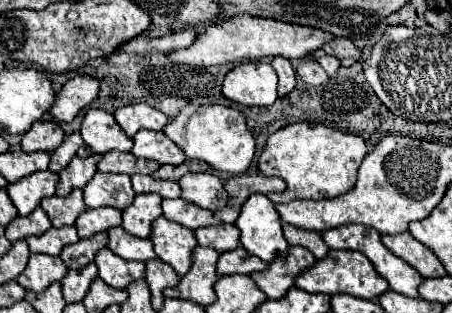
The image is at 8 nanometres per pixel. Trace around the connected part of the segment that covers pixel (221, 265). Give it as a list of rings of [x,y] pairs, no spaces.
[[[243,247],[221,253],[219,261],[217,261],[219,275],[235,275],[235,273],[249,275],[253,271],[263,271],[265,267],[267,267],[267,263],[259,261],[259,257],[255,257],[255,255],[249,255]]]

